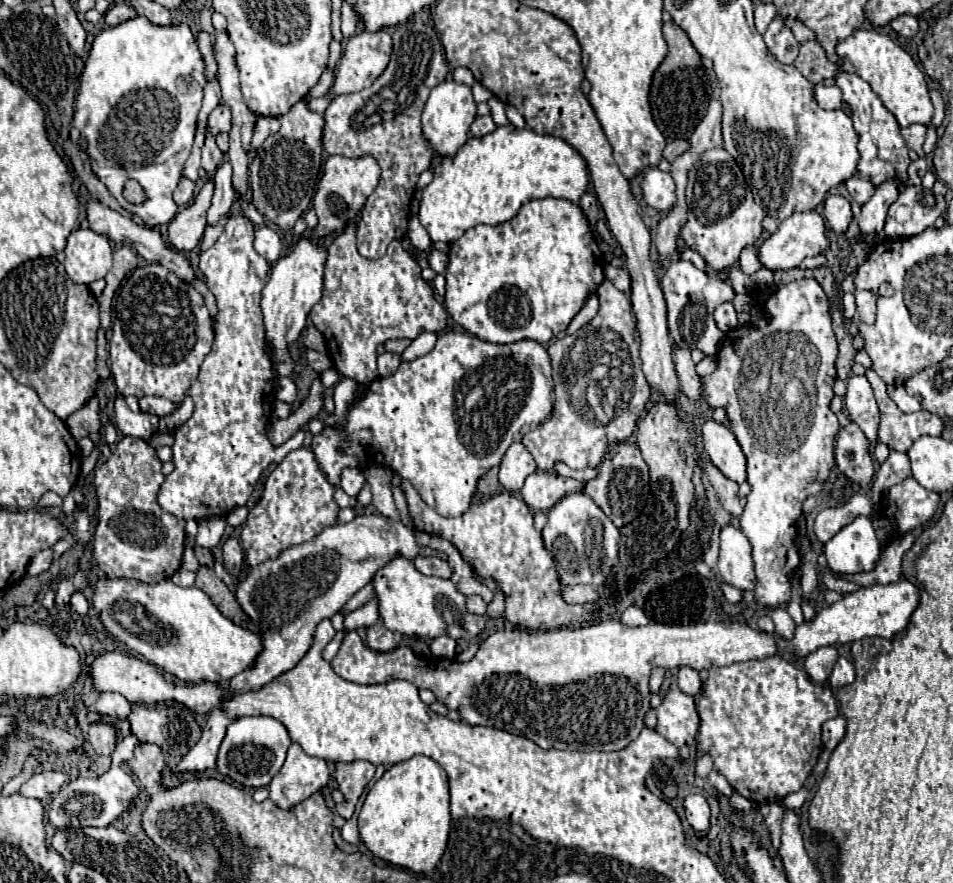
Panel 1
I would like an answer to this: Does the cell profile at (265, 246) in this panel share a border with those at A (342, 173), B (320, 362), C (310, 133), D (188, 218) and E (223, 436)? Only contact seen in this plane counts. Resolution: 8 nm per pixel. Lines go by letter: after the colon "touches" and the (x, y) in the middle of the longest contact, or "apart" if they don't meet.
A: apart
B: apart
C: touches (275, 227)
D: apart
E: touches (256, 250)

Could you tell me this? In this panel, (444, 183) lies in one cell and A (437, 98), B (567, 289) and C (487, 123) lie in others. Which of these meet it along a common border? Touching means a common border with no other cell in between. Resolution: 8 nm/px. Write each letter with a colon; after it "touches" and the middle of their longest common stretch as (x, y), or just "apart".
A: touches (456, 151)
B: touches (516, 213)
C: touches (484, 135)

